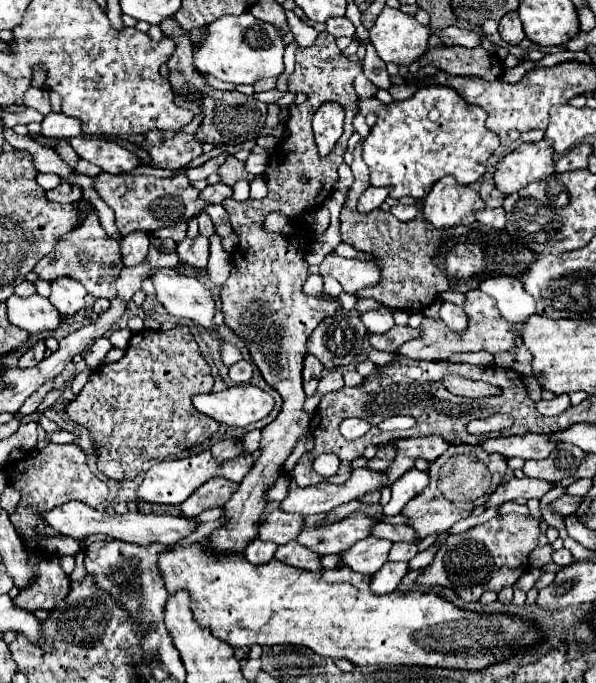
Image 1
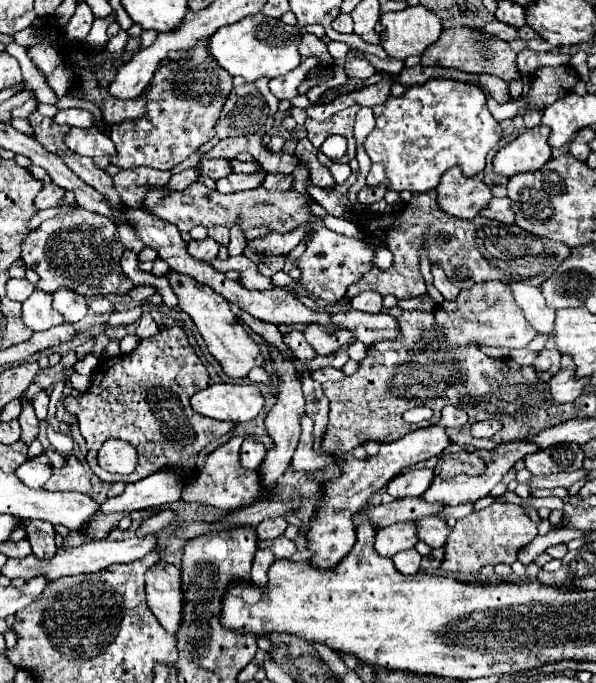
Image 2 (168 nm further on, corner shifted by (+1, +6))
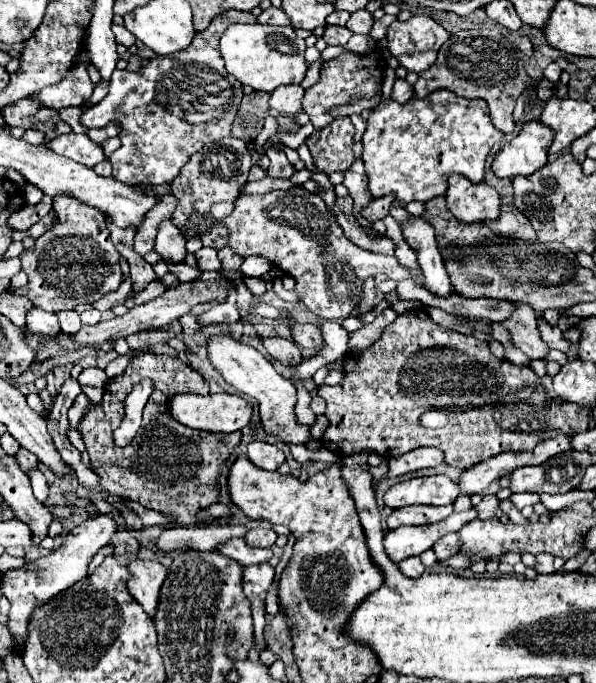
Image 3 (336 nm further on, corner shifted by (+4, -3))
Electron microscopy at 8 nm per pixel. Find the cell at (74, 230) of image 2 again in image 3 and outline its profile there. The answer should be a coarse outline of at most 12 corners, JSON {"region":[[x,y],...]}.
{"region":[[66,195],[20,253],[46,311],[96,303],[124,281],[104,215]]}

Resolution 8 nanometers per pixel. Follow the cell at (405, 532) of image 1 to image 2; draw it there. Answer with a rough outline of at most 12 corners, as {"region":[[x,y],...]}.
{"region":[[443,518],[417,520],[417,538],[445,546],[451,530]]}

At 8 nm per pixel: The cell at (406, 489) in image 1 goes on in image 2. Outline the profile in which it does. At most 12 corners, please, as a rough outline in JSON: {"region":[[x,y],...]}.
{"region":[[409,468],[389,482],[393,498],[421,496],[433,470]]}

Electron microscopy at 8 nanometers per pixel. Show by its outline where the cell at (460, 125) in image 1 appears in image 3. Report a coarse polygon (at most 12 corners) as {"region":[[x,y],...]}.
{"region":[[446,89],[368,117],[364,167],[394,205],[472,183],[504,135]]}

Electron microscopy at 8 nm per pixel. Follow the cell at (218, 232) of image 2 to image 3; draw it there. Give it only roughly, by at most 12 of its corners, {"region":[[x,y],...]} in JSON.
{"region":[[228,245],[218,251],[224,269],[240,271],[242,257]]}

